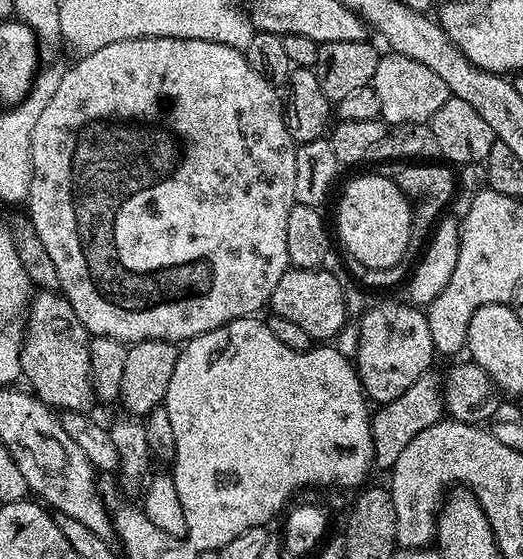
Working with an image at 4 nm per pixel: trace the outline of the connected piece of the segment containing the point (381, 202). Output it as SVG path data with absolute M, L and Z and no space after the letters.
M358 175L355 179L350 179L346 183L346 188L342 191L342 196L338 199L338 235L336 231L336 239L342 242L342 247L351 256L349 257L353 262L364 265L365 267L371 267L372 269L388 269L392 265L403 262L407 258L410 250L410 217L412 214L412 208L410 201L407 199L406 194L398 188L397 182L393 178L390 179L386 175Z

